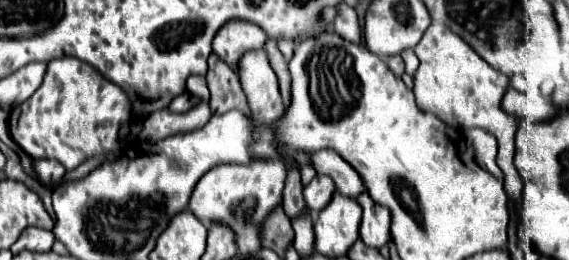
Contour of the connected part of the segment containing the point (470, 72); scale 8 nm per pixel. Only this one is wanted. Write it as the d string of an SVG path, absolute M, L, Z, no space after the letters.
M432 23L430 29L426 29L422 41L414 47L414 53L420 59L420 67L414 75L414 95L418 107L434 113L450 127L456 129L480 127L496 135L498 145L502 147L502 161L498 161L498 167L504 173L504 187L510 199L520 209L522 179L518 177L512 165L514 133L518 129L518 119L514 115L506 115L500 109L500 101L508 87L508 77L502 77L502 73L490 69L486 61L480 61L480 57L462 39L456 37L456 33L450 33L450 29L446 29L446 25Z

